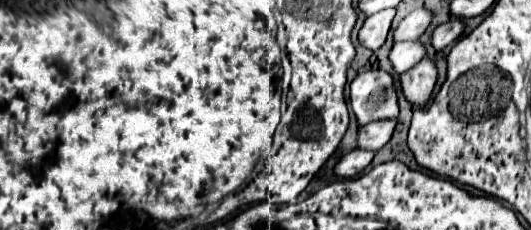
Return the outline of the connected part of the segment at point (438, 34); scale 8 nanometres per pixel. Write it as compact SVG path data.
M449 20L447 24L441 24L433 30L431 34L431 46L441 52L443 48L447 48L449 44L453 44L463 32L463 22L461 20Z

